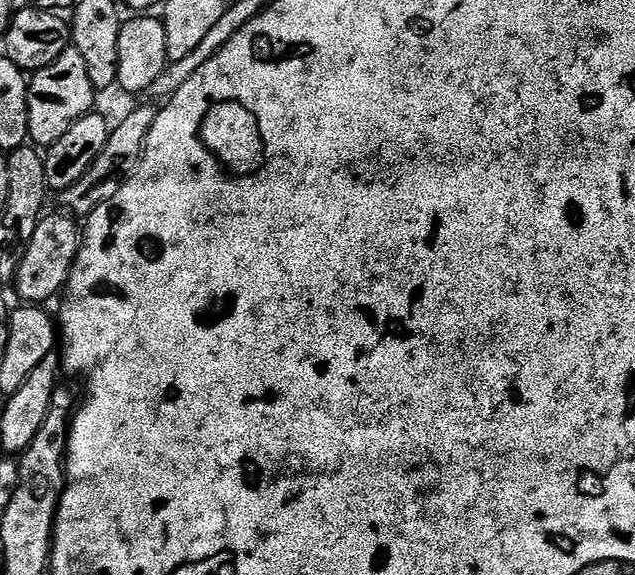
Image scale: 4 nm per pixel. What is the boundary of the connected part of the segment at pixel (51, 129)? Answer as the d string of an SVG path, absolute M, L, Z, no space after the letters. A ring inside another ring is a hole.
M73 46L57 58L49 66L30 77L28 86L28 134L29 140L35 146L50 146L63 137L73 122L86 116L96 107L97 89L89 82L89 70L85 66L85 58L81 58L81 50Z

